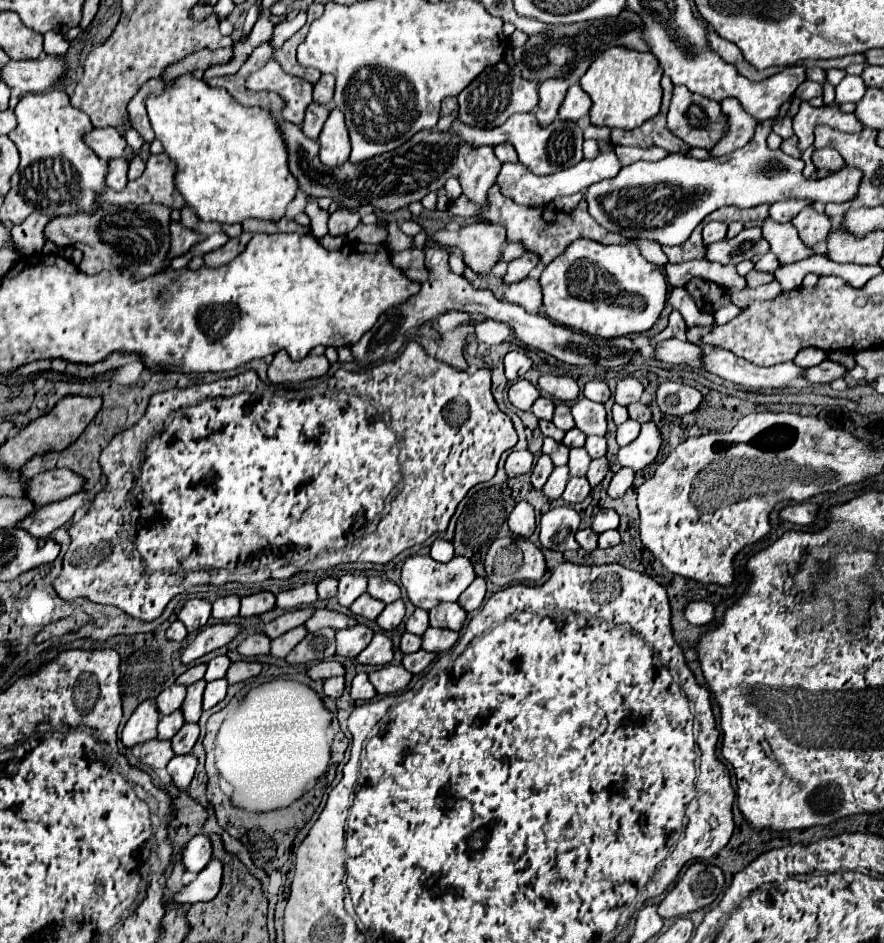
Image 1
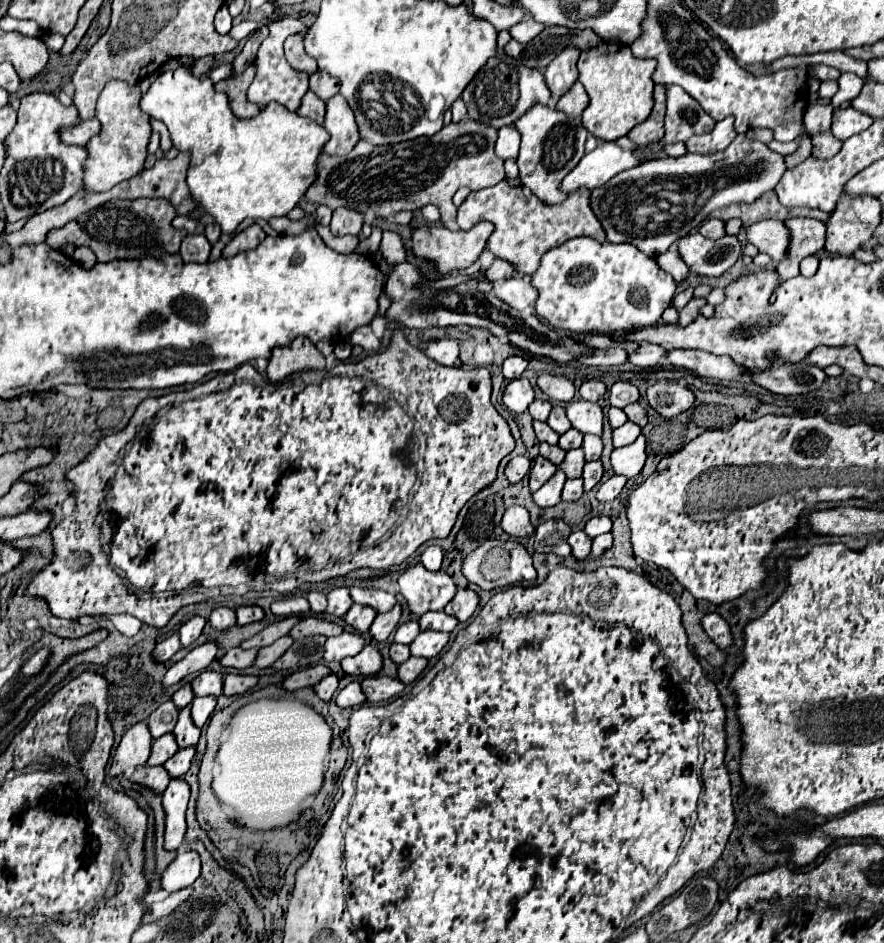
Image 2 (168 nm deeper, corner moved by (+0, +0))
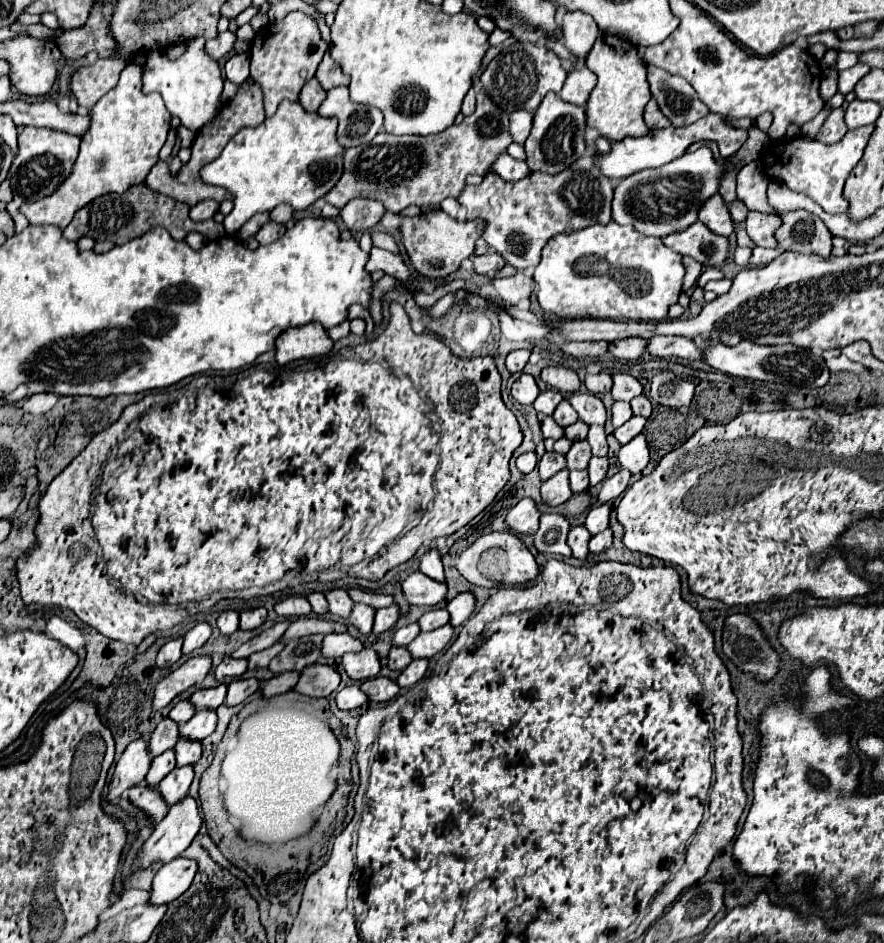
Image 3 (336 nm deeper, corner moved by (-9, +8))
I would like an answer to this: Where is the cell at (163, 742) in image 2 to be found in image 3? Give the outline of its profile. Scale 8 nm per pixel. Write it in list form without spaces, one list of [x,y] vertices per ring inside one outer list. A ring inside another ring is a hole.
[[[168,750],[168,752],[162,754],[162,756],[156,756],[156,758],[152,760],[152,766],[150,766],[148,774],[146,774],[146,786],[158,786],[160,780],[174,770],[174,766],[176,766],[174,750]]]

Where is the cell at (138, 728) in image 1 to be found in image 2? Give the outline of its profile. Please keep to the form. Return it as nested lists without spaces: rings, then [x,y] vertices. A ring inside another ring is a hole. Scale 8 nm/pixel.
[[[145,722],[133,724],[121,738],[115,758],[111,764],[111,776],[121,776],[131,766],[141,766],[147,762],[151,752],[151,734]]]

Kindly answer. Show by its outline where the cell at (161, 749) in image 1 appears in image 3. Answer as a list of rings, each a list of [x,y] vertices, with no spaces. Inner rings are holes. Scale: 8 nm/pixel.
[[[144,782],[138,784],[138,788],[130,788],[126,792],[126,798],[138,810],[142,810],[152,824],[158,824],[166,816],[166,812],[168,812],[166,804],[162,804],[162,796],[158,796],[158,790],[156,788],[146,788]]]

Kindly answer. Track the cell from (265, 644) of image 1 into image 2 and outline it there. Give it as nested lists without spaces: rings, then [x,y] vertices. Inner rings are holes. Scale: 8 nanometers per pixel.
[[[235,646],[235,648],[227,650],[227,654],[221,658],[221,664],[223,664],[223,666],[233,666],[233,668],[243,670],[243,668],[247,668],[247,666],[251,666],[251,664],[255,662],[257,652],[259,652],[259,648],[243,650],[241,646]]]

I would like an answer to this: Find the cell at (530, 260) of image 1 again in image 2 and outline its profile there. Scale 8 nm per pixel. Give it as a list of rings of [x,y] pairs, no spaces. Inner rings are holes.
[[[497,258],[487,270],[485,270],[485,276],[489,282],[499,282],[499,280],[507,280],[509,276],[515,274],[515,266],[507,260],[501,260]]]

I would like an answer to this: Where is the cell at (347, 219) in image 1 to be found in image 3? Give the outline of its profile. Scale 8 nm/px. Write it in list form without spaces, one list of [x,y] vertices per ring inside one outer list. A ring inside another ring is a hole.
[[[354,198],[342,208],[342,220],[350,232],[366,232],[386,214],[386,208],[378,200]]]

